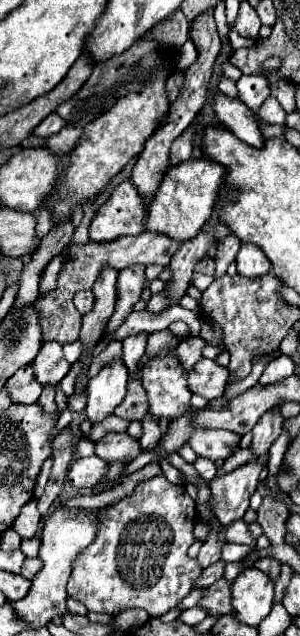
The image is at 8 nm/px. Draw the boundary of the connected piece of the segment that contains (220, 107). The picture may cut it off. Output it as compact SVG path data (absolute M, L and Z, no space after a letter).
M215 92L213 112L219 118L219 122L225 124L239 140L255 148L263 146L265 138L257 126L257 120L253 118L251 110L241 100L229 98L223 92Z

